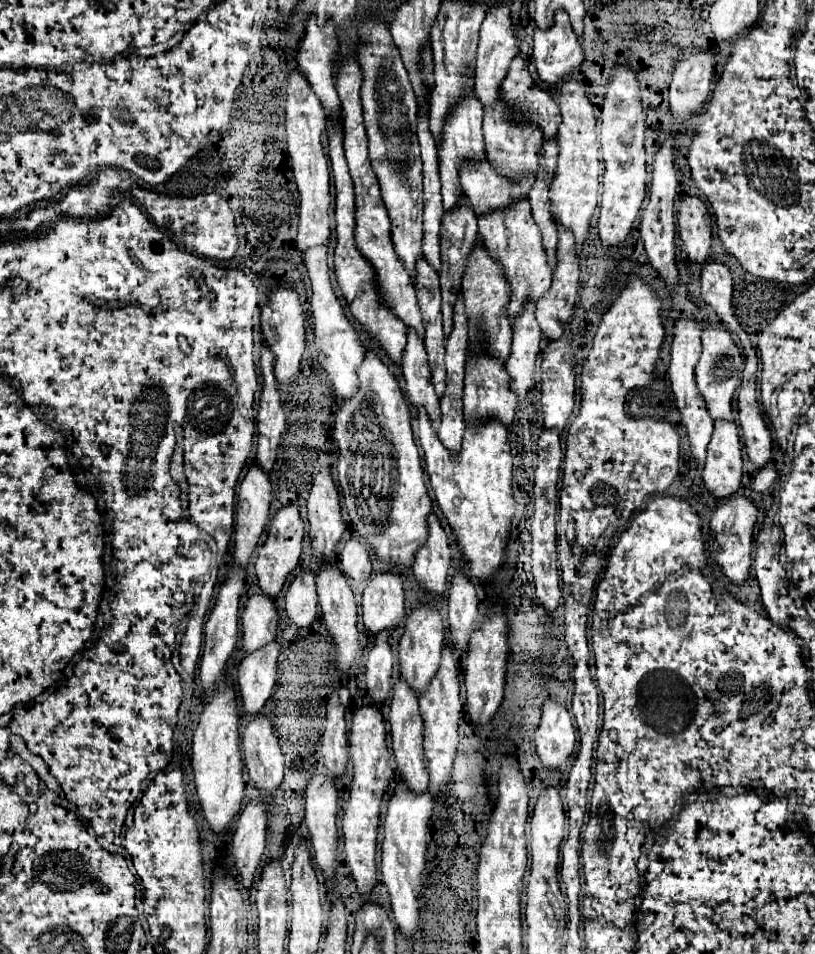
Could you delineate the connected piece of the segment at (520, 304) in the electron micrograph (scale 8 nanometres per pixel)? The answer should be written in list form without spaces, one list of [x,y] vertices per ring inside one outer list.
[[[523,200],[511,208],[479,218],[479,234],[485,248],[489,248],[489,256],[493,256],[497,264],[505,264],[505,276],[509,276],[509,284],[513,284],[513,300],[509,300],[509,322],[513,324],[519,312],[525,310],[525,304],[533,302],[537,306],[537,300],[545,294],[551,280],[551,270],[541,244],[541,232],[531,218],[529,202]]]

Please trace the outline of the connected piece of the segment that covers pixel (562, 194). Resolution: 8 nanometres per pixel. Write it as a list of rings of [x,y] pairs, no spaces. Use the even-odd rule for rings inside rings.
[[[567,80],[559,86],[559,106],[563,122],[559,126],[559,162],[557,172],[551,184],[551,210],[555,224],[561,224],[563,228],[569,228],[577,240],[577,254],[583,248],[583,242],[589,234],[589,220],[597,208],[597,194],[599,194],[599,142],[597,142],[597,130],[595,130],[595,112],[593,104],[587,98],[585,86]]]

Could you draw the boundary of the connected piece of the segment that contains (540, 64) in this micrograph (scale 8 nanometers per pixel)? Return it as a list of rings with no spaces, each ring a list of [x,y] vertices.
[[[557,12],[555,24],[549,30],[535,30],[531,60],[539,78],[547,86],[557,86],[565,76],[581,66],[583,50],[571,28],[567,12]]]

